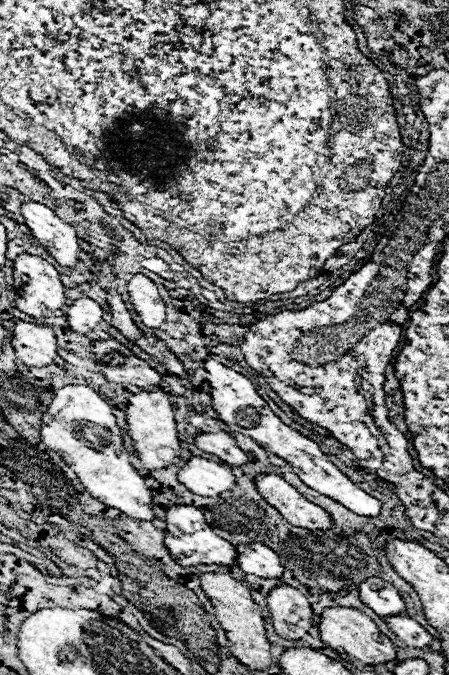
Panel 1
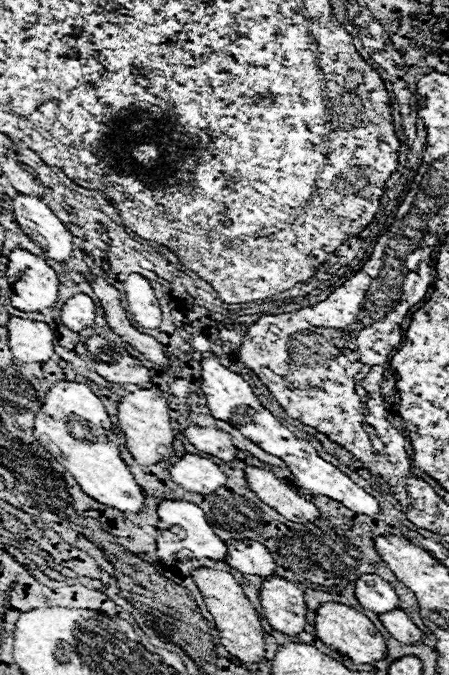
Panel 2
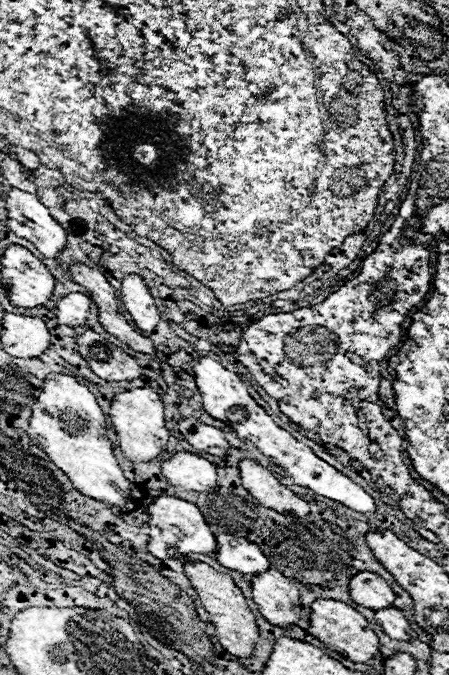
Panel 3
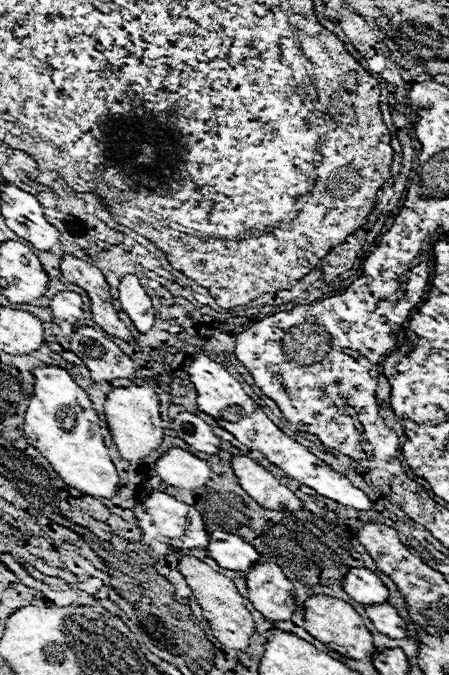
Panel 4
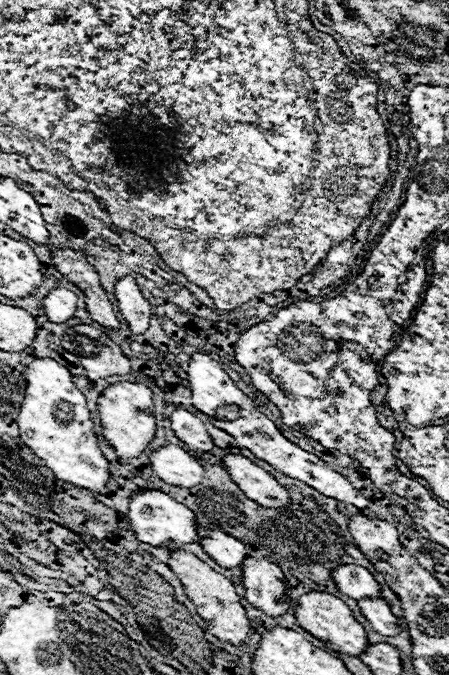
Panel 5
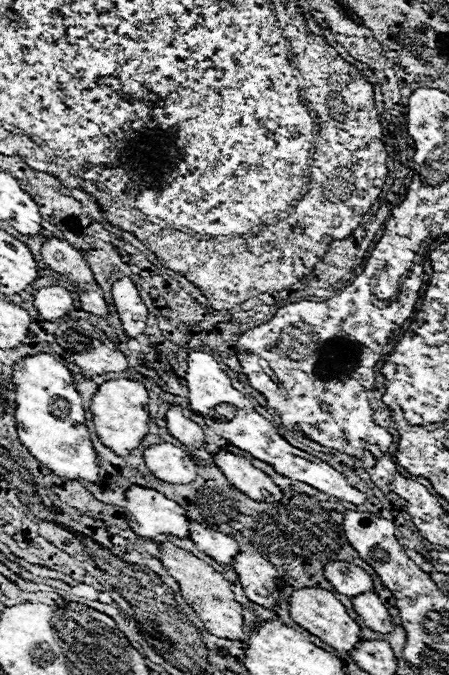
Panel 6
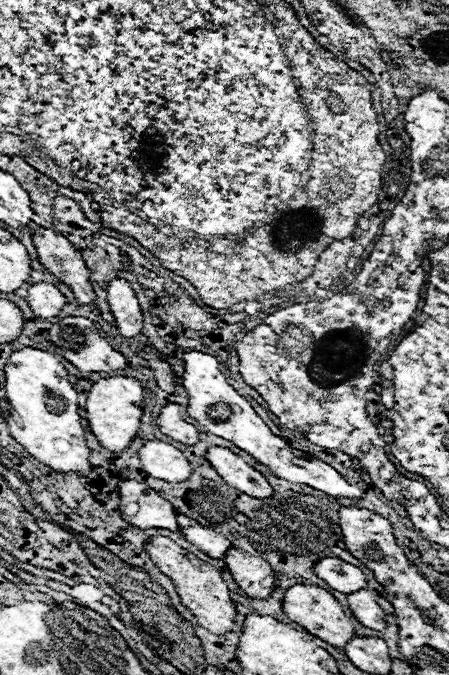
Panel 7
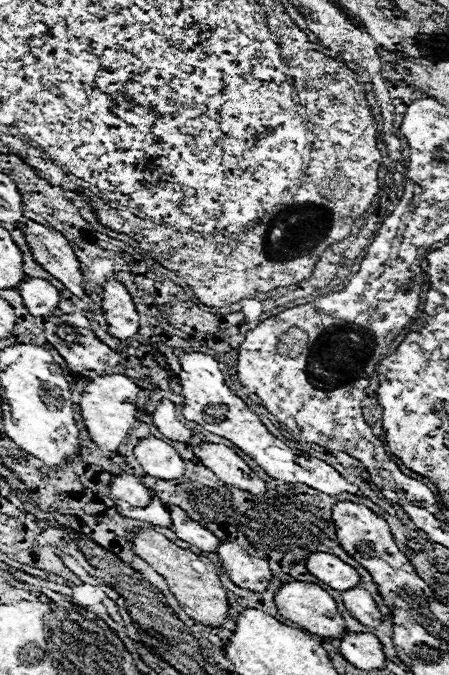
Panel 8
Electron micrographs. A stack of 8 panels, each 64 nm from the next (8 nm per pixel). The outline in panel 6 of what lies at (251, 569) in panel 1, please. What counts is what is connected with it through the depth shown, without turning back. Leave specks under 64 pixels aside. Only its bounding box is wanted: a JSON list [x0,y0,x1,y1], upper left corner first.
[190,522,240,564]

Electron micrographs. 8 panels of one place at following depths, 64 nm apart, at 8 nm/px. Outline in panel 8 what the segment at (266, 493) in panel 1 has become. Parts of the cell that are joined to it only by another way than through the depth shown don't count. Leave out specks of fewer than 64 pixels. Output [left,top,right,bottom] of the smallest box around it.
[196,444,266,494]

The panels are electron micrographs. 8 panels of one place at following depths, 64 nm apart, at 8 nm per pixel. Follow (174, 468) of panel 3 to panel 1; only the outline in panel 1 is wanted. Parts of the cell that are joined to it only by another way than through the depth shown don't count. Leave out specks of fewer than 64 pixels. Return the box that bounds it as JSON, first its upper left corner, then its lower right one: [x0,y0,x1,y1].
[178,456,236,496]

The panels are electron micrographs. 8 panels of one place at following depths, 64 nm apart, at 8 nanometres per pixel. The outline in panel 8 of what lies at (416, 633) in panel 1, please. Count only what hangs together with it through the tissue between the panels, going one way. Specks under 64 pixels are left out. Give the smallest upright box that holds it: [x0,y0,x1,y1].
[342,588,382,628]

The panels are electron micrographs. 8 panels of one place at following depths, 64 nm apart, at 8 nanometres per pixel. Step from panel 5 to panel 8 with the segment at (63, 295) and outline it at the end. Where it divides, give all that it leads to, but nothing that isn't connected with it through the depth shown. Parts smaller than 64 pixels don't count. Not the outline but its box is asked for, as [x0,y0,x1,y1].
[18,278,60,316]

